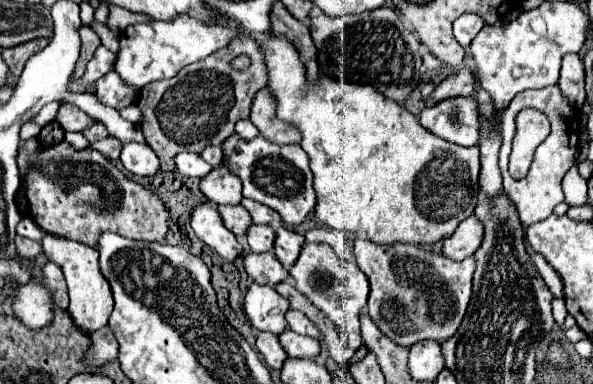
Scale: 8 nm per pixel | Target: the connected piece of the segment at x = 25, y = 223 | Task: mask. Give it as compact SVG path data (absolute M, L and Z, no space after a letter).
M23 218L23 220L17 224L17 234L19 234L19 236L25 236L25 238L31 238L31 240L35 240L35 242L41 242L47 232L43 232L31 218Z

